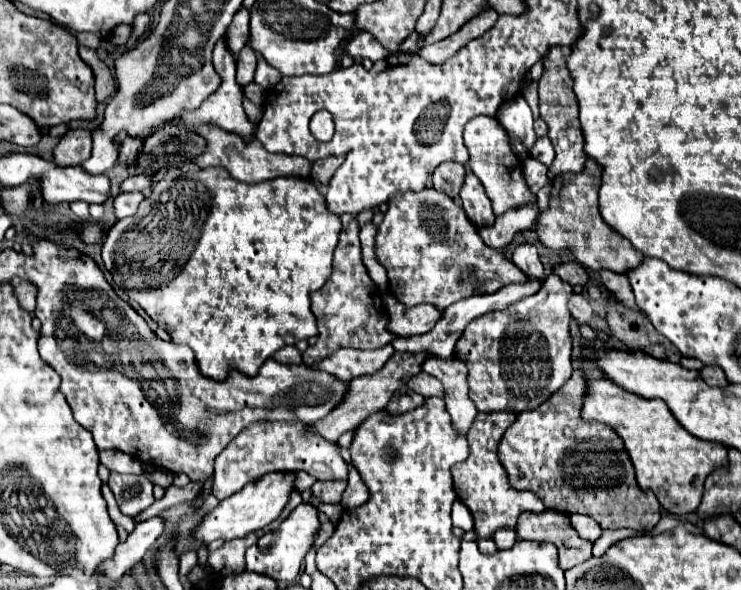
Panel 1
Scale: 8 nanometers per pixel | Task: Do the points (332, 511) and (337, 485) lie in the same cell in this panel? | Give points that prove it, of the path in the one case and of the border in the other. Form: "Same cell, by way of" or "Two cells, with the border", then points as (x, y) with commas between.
Two cells, with the border (313, 497), (320, 499), (322, 502), (328, 504), (340, 503)

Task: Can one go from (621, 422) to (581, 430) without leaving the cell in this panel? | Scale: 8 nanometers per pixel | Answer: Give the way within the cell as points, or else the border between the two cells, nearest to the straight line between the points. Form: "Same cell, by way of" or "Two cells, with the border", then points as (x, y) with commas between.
Two cells, with the border (586, 379), (587, 394), (586, 397), (583, 397), (582, 418), (587, 421), (607, 424), (620, 435), (634, 465), (635, 475)

